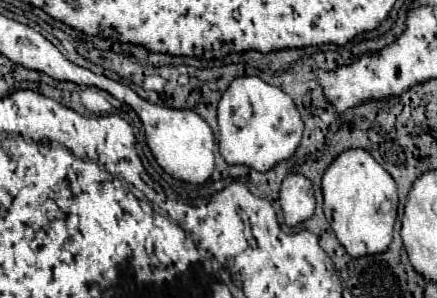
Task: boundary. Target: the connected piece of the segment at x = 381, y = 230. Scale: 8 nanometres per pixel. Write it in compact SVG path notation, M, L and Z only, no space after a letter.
M350 148L338 154L322 176L322 194L332 208L334 234L348 254L380 254L390 246L398 212L396 182L370 152Z

